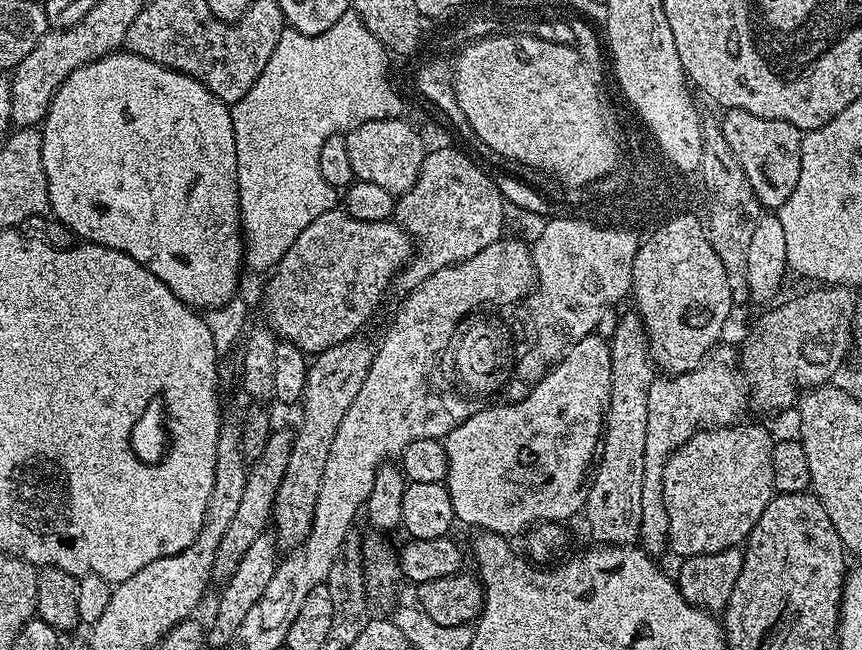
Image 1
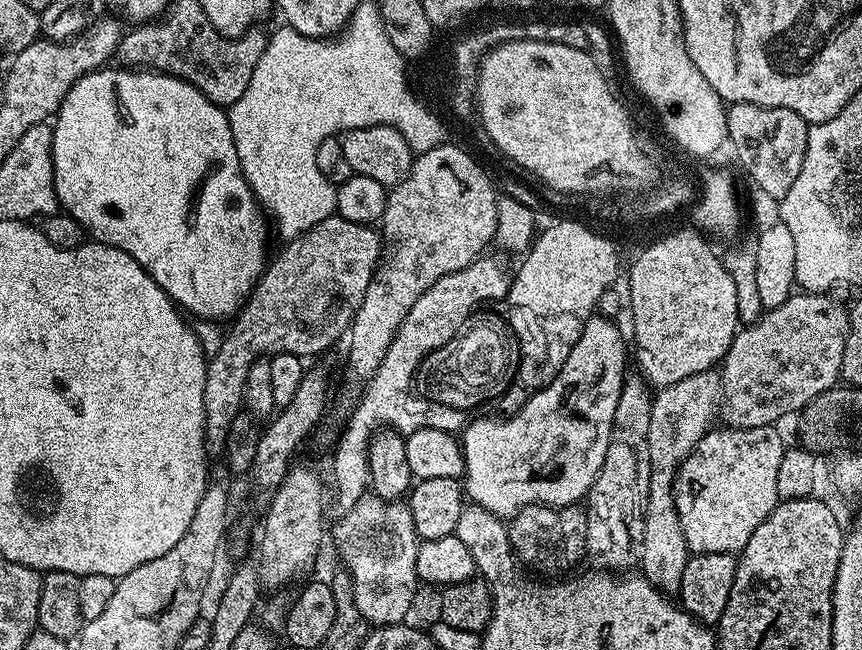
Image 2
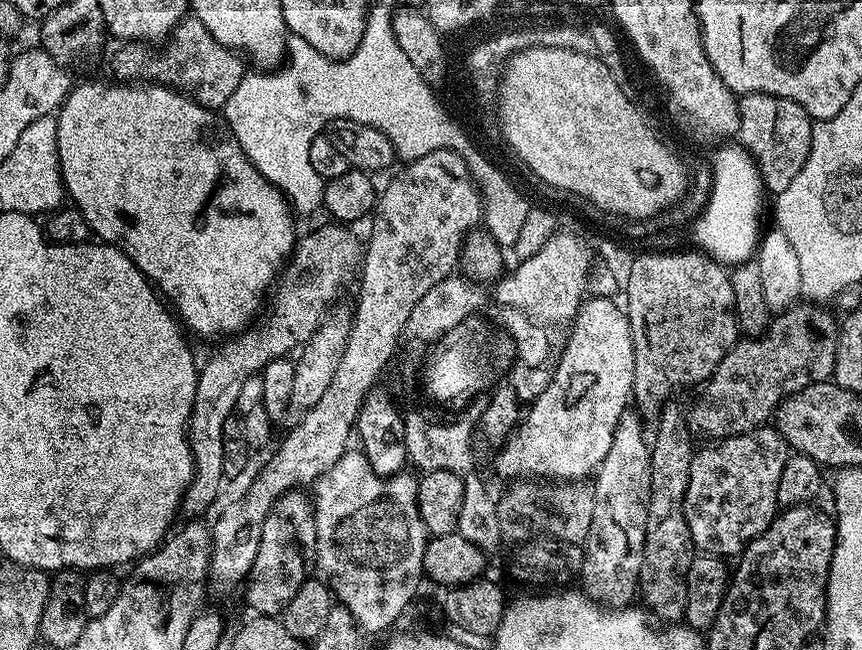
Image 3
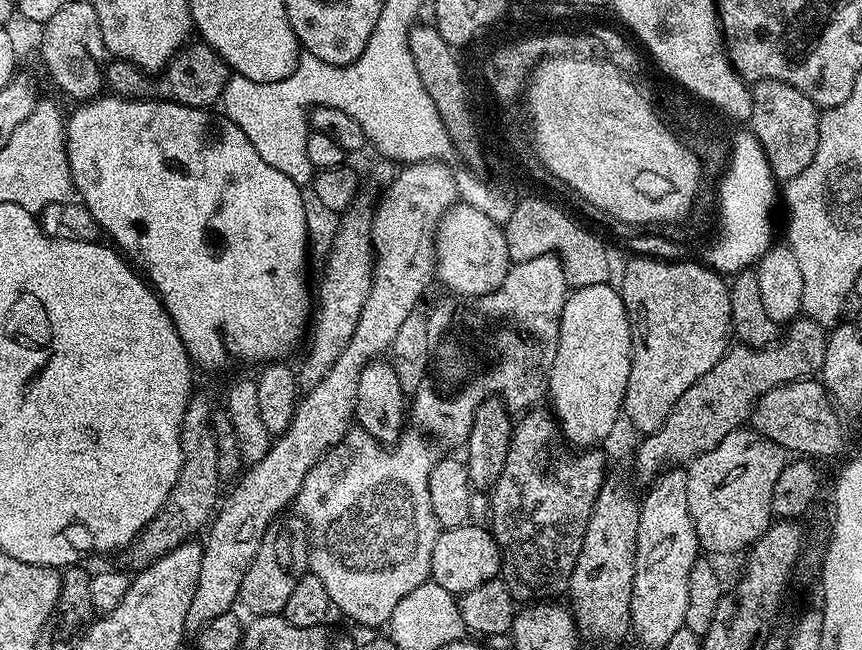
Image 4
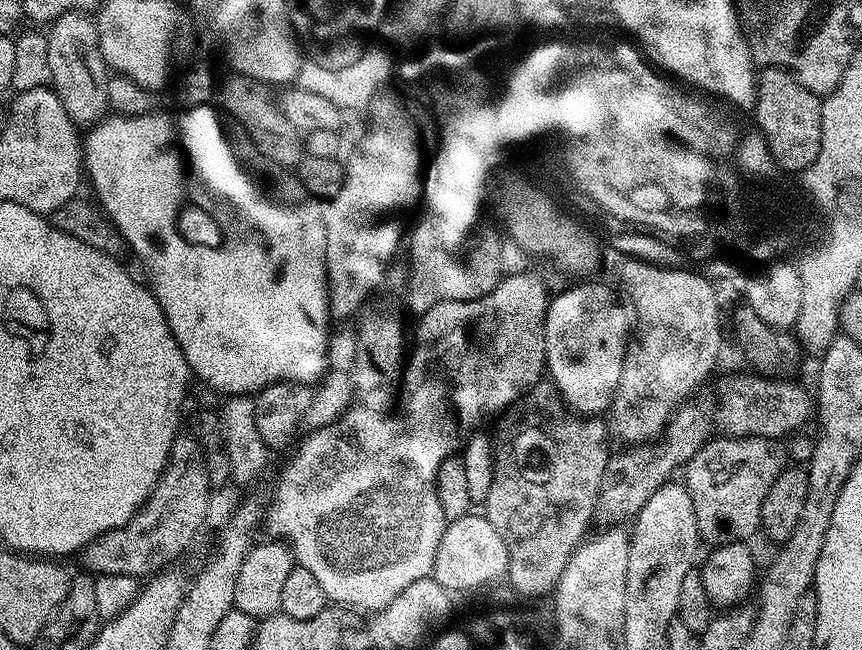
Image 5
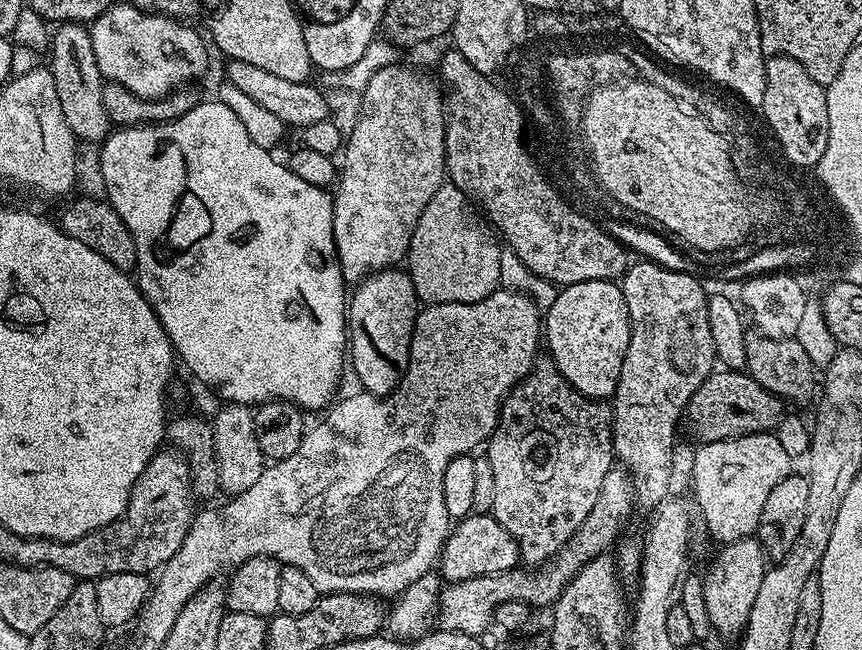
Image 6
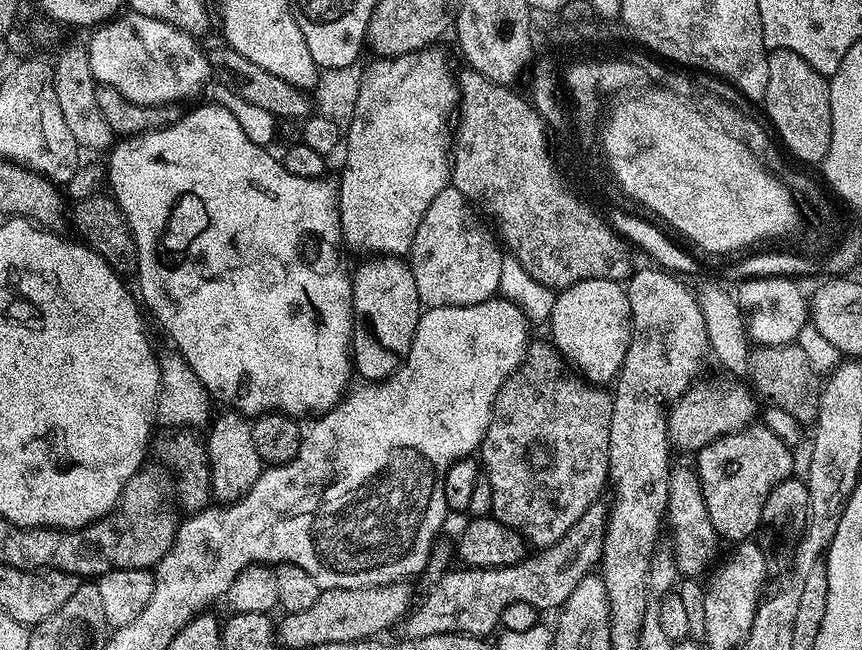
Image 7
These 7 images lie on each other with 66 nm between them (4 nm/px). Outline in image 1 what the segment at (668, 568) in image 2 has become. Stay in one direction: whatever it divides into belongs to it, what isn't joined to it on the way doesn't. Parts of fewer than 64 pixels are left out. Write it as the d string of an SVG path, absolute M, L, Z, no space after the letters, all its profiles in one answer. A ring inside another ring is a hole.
M720 342L700 365L686 373L661 375L650 386L646 405L646 444L642 450L642 522L639 543L645 552L657 554L668 548L668 515L662 490L662 474L668 456L705 426L731 426L750 404L746 377L740 370L737 349Z

